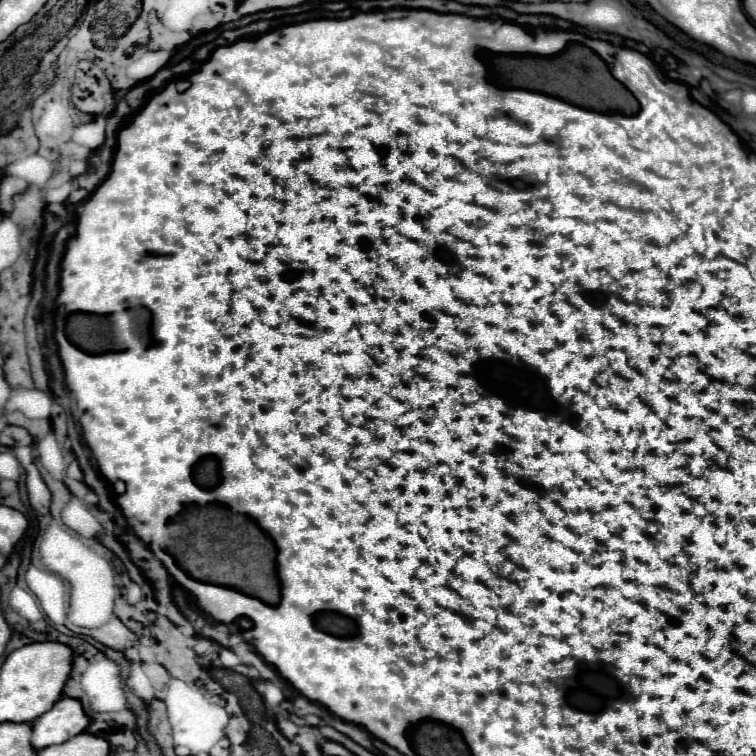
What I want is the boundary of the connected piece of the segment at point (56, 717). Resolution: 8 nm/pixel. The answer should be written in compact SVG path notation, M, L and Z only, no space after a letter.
M60 698L52 710L32 722L32 746L42 750L52 744L62 744L72 736L84 732L94 720L84 712L84 706L76 698Z

